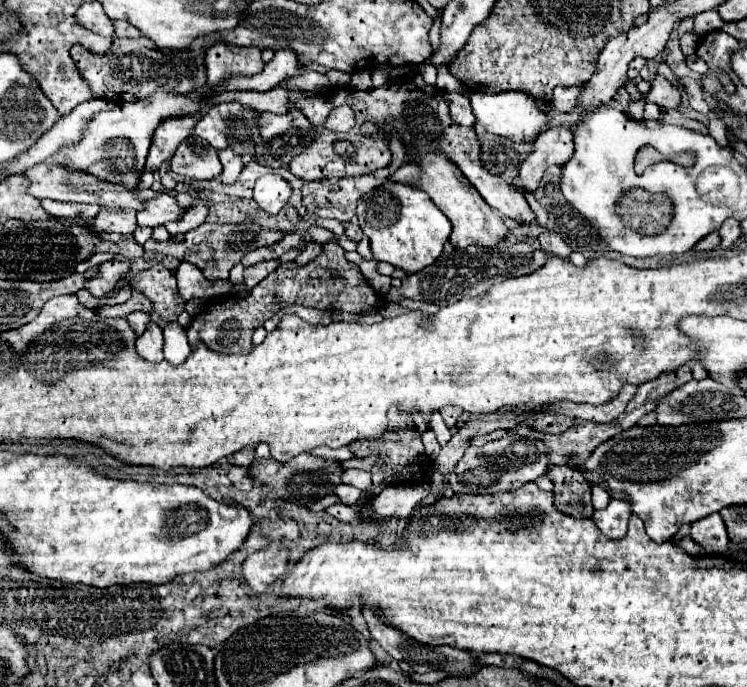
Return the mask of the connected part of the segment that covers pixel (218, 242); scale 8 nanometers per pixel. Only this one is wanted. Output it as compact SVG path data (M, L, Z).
M242 221L242 223L204 223L198 229L192 229L186 233L186 241L166 241L166 243L158 243L158 241L148 241L144 247L148 251L156 251L160 255L170 255L176 257L178 261L188 261L192 265L196 265L204 277L208 281L218 281L218 279L228 279L230 277L230 269L242 261L242 257L252 251L252 249L260 249L260 247L270 247L276 245L278 241L282 241L286 233L284 231L272 231L272 229L262 229L258 223L254 221Z

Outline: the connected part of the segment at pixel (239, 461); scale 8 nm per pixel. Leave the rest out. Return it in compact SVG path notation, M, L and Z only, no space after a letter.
M240 449L238 453L232 453L232 455L228 457L228 463L232 463L232 465L242 465L242 467L246 467L246 469L250 469L252 461L254 461L254 449Z

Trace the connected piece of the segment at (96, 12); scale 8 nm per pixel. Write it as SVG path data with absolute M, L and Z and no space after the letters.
M84 3L78 13L76 13L76 19L82 27L94 31L96 35L102 35L102 37L112 37L114 35L114 23L112 19L104 13L104 7L102 3Z

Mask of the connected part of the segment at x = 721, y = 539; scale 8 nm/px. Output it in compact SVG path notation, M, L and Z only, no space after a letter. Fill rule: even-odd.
M712 513L702 521L694 521L694 525L690 525L690 537L704 549L706 555L724 555L730 549L730 539L718 513Z

